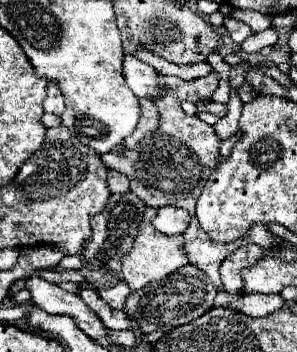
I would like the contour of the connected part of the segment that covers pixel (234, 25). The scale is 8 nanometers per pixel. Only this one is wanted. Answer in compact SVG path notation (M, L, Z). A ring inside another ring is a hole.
M226 18L226 22L224 22L224 28L228 30L228 34L232 36L232 40L236 42L236 44L242 44L250 34L254 34L252 32L252 28L250 26L246 26L244 22L240 22L240 20L234 20L234 18Z

